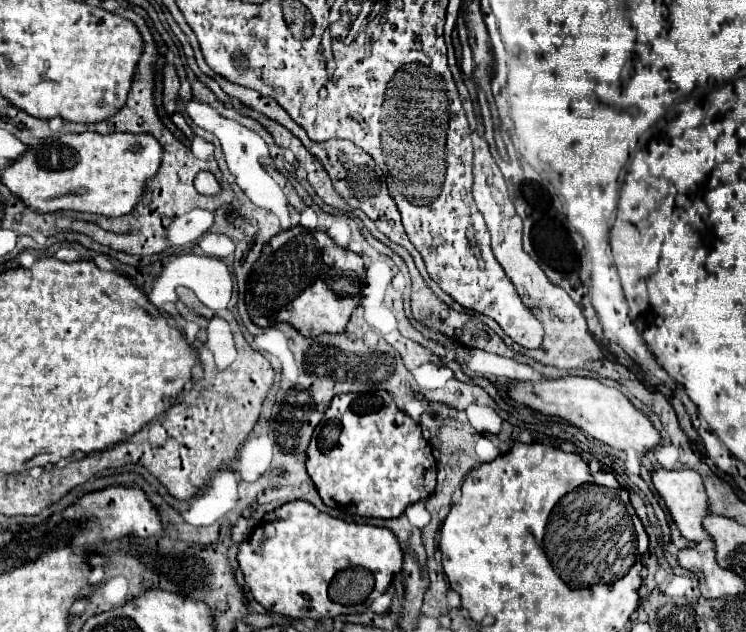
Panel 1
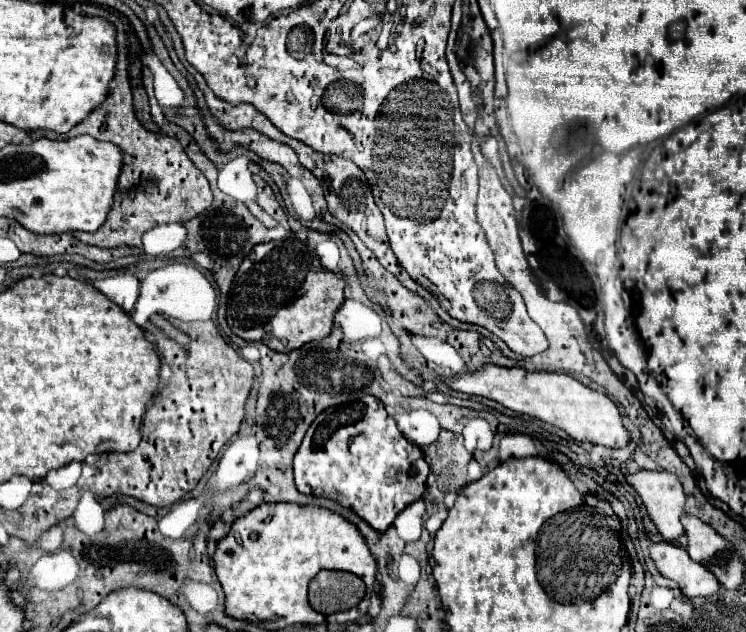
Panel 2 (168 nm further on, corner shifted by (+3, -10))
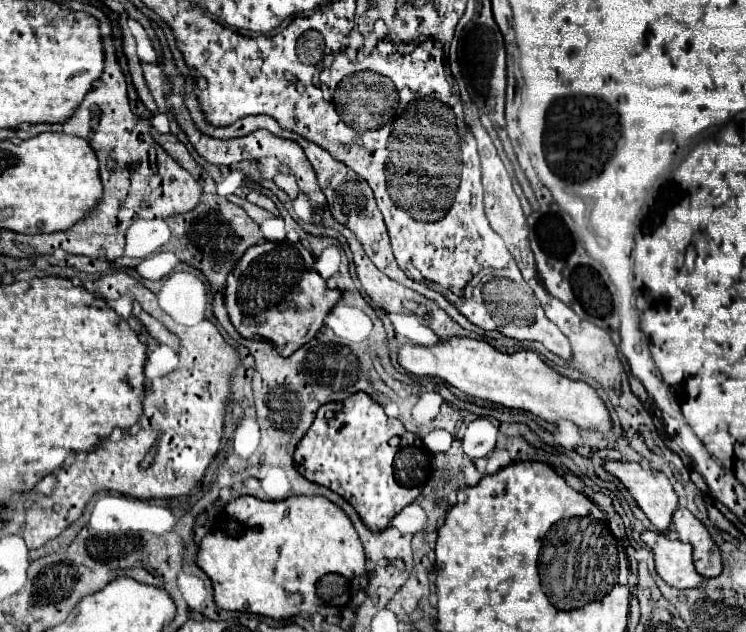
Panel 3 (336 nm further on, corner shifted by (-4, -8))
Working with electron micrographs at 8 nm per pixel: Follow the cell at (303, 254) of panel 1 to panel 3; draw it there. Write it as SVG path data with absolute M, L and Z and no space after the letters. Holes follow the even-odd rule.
M287 240L283 242L263 242L257 246L251 246L239 260L239 264L231 270L225 282L225 308L229 312L231 324L243 338L265 338L273 342L275 350L281 356L291 356L295 350L299 350L303 344L307 344L323 326L325 316L331 312L331 308L341 298L339 290L327 288L327 282L317 274L313 254L303 248L299 242L291 244Z

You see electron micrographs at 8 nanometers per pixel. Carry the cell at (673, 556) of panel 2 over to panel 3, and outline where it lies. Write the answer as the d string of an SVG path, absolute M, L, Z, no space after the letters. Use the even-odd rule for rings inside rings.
M643 530L641 540L655 554L657 574L673 588L697 588L703 582L703 576L697 574L691 558L691 544L685 544L677 538L669 538L663 532Z

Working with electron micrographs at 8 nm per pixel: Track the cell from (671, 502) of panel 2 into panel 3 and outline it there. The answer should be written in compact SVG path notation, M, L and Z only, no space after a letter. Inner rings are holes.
M607 460L603 464L603 468L615 476L633 496L633 500L637 502L637 506L645 512L645 516L651 520L651 524L659 530L659 532L665 532L671 528L671 516L677 508L677 494L673 490L673 486L669 484L669 480L663 476L663 472L659 470L651 470L639 462L615 462L615 460Z

